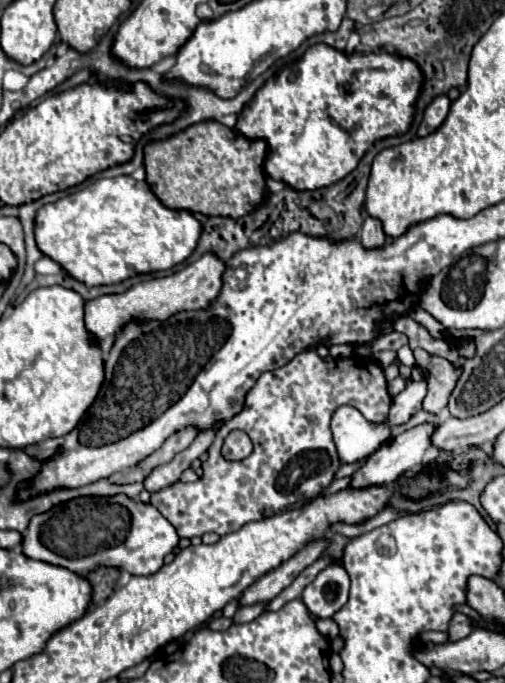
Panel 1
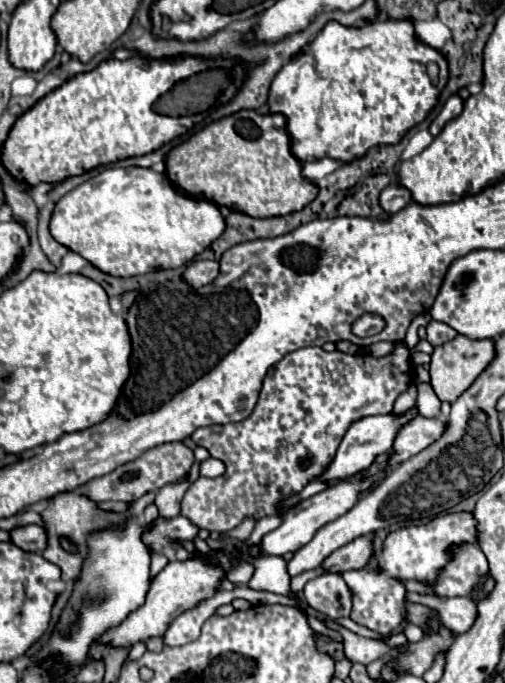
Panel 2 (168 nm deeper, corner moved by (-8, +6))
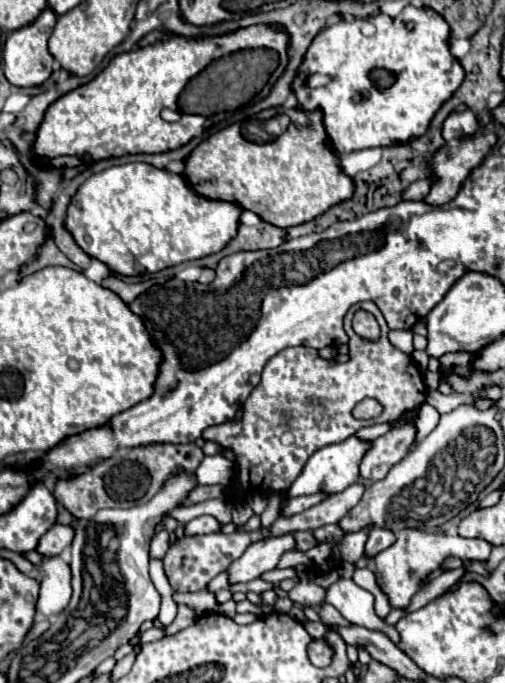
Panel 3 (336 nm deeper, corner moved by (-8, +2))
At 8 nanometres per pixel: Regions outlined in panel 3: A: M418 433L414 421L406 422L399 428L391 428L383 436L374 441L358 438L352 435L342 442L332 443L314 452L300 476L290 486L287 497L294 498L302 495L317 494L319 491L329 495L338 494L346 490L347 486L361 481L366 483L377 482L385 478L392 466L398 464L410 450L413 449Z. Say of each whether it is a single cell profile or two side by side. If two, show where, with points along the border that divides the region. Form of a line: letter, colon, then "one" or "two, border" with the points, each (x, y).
A: two, border (373, 441), (358, 467), (359, 480)

